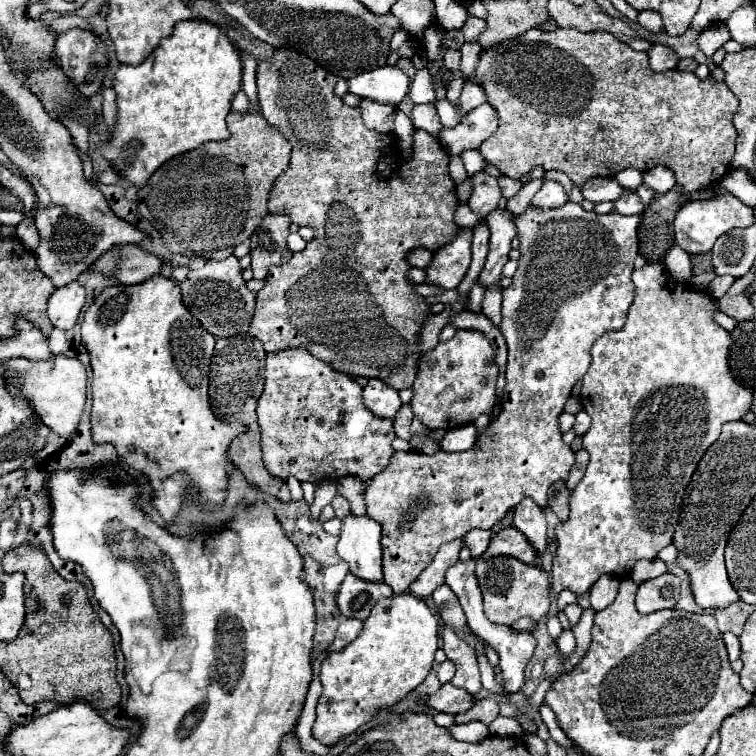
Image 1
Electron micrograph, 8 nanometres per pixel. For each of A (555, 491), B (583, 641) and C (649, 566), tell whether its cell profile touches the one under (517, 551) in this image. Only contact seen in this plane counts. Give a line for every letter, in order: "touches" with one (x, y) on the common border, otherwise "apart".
A: apart
B: apart
C: apart

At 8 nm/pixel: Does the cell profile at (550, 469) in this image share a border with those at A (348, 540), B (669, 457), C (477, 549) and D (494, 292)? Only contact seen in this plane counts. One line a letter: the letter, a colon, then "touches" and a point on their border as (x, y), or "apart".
A: touches (380, 542)
B: touches (612, 330)
C: touches (473, 529)
D: touches (500, 308)

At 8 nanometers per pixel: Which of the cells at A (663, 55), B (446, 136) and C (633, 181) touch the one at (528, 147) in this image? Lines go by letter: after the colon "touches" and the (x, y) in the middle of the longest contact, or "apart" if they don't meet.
A: touches (653, 69)
B: touches (497, 125)
C: touches (630, 168)

